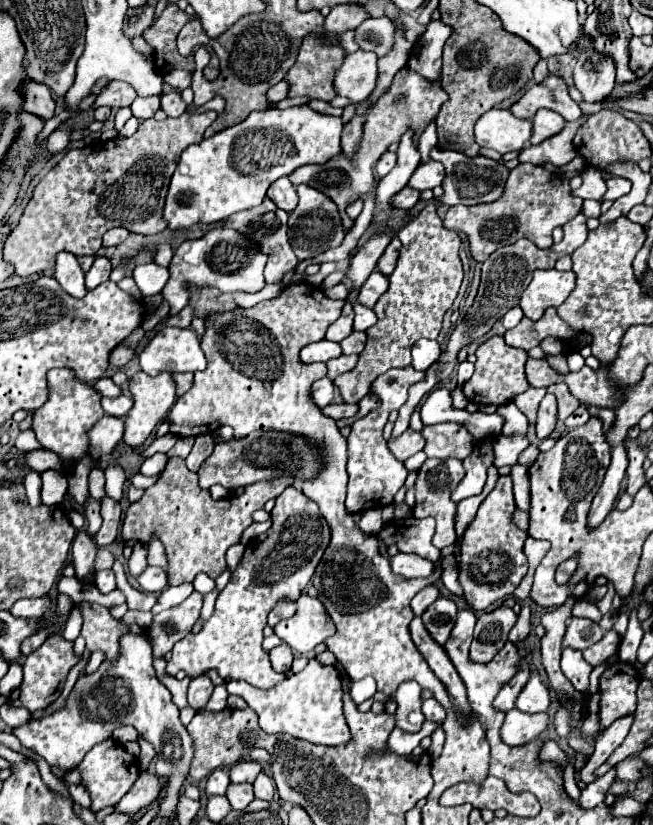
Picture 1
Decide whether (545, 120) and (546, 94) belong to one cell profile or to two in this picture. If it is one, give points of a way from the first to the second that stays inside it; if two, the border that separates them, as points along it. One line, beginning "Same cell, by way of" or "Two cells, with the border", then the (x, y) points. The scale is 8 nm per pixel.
Two cells, with the border (532, 120), (534, 118), (534, 115), (538, 112), (538, 109), (544, 108), (559, 113), (567, 122)

